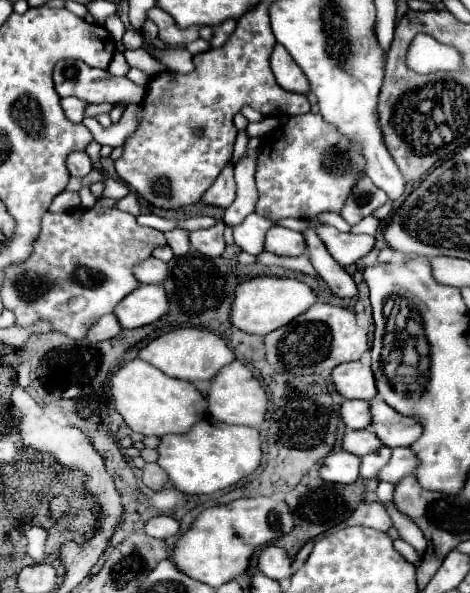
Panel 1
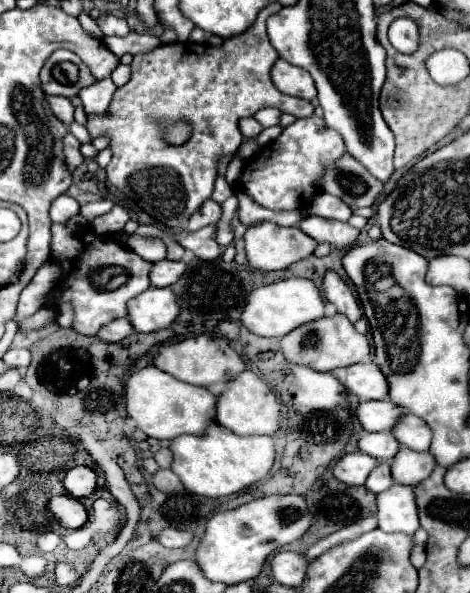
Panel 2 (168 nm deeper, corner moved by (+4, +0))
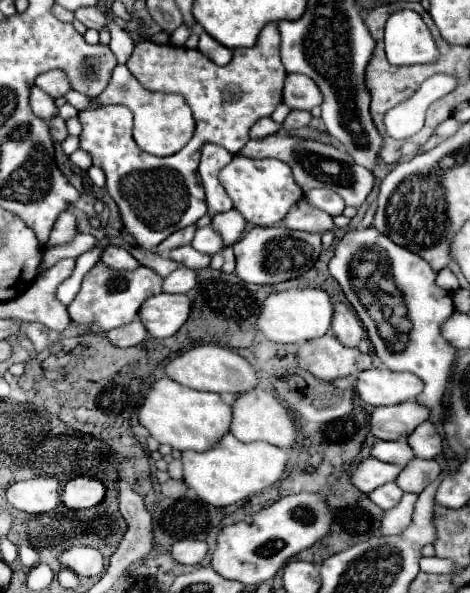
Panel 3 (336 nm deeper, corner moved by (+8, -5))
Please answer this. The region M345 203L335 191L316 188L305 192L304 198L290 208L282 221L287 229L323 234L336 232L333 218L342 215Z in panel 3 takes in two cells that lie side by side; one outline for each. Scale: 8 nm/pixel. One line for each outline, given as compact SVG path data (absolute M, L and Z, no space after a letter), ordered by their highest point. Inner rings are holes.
M316 188L305 192L304 198L306 198L307 203L309 203L311 207L325 211L328 215L332 216L332 218L337 215L342 215L344 212L345 203L335 191Z
M306 198L300 199L290 208L281 224L287 229L308 233L323 234L326 231L337 231L332 216L325 211L311 207Z

